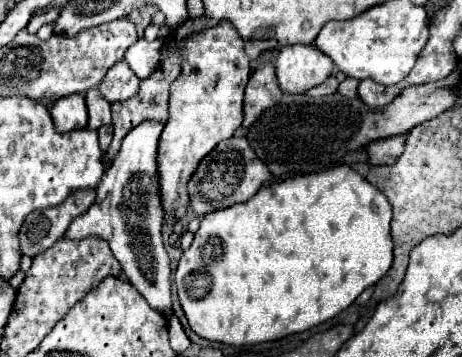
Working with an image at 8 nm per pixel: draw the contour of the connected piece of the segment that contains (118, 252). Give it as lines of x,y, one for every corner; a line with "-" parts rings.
145,122
133,128
113,160
111,168
103,174
101,184
97,186
97,200
83,214
77,216
65,238
81,240
87,236
101,236
109,242
113,256
119,260
127,280
141,292
147,304
161,312
165,318
171,318
171,284
169,284
169,256
161,238
163,208
157,188
157,142
163,126
157,122

